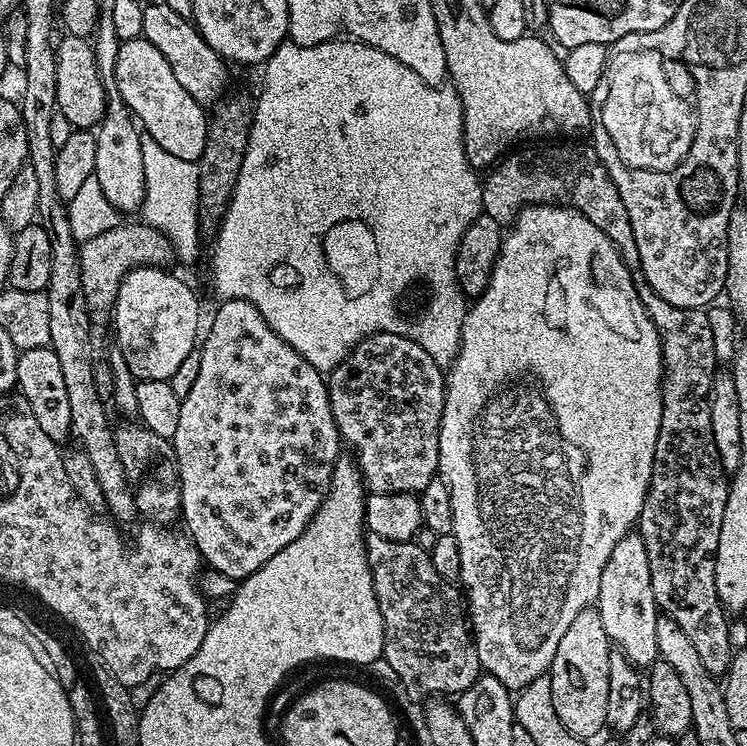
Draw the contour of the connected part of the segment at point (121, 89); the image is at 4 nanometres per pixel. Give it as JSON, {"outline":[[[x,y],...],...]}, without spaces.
{"outline":[[[143,38],[135,39],[125,39],[118,50],[116,63],[118,92],[122,94],[129,112],[142,125],[143,131],[150,138],[154,138],[154,142],[158,142],[158,146],[162,146],[166,154],[174,154],[174,158],[183,160],[199,161],[206,146],[208,133],[209,113],[205,105],[199,104],[178,83],[174,70],[170,70],[170,62],[162,58],[158,46]]]}

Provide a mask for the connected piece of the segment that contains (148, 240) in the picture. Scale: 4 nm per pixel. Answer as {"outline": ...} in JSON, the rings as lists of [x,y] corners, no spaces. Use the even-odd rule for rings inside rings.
{"outline":[[[143,222],[123,224],[80,244],[80,273],[82,286],[88,293],[89,309],[111,309],[116,303],[116,295],[120,289],[120,283],[124,281],[124,275],[131,272],[133,268],[164,266],[167,265],[168,259],[173,259],[174,249],[166,234]]]}

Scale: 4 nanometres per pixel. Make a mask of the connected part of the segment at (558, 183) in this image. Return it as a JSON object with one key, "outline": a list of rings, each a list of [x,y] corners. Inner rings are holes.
{"outline":[[[540,142],[535,146],[520,146],[509,151],[487,173],[489,176],[483,177],[480,186],[483,215],[494,218],[494,222],[501,226],[508,226],[515,220],[520,209],[529,204],[573,208],[590,218],[594,226],[607,231],[628,265],[639,265],[634,234],[630,230],[630,218],[626,214],[626,206],[622,206],[618,186],[614,186],[596,151],[587,143],[580,143],[584,142]]]}

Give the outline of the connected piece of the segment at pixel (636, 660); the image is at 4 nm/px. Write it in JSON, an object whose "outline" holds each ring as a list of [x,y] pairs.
{"outline":[[[633,530],[610,550],[606,566],[602,566],[602,582],[598,586],[598,598],[594,605],[600,611],[602,626],[615,651],[644,670],[658,659],[656,618],[658,609],[654,598],[654,586],[650,586],[650,562],[646,558],[646,546],[639,531]]]}

